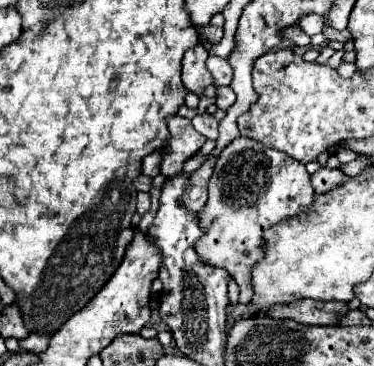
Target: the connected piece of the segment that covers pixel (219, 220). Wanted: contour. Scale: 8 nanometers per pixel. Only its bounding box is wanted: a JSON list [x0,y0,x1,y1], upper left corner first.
[194,137,314,305]

